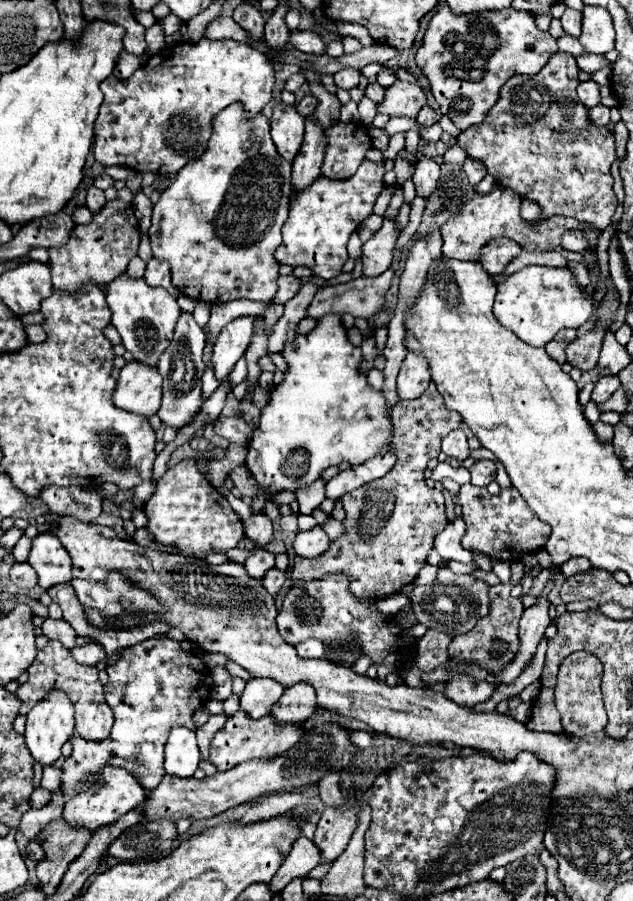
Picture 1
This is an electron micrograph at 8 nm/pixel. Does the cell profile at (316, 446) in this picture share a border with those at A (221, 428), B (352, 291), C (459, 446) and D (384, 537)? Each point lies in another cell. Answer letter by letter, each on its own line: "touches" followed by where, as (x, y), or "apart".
A: touches (251, 437)
B: touches (327, 314)
C: apart
D: touches (392, 426)

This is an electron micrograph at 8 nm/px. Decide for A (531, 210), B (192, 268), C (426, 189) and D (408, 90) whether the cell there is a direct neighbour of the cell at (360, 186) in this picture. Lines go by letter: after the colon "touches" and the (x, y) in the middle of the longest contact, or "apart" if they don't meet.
A: apart
B: touches (281, 228)
C: apart
D: apart

